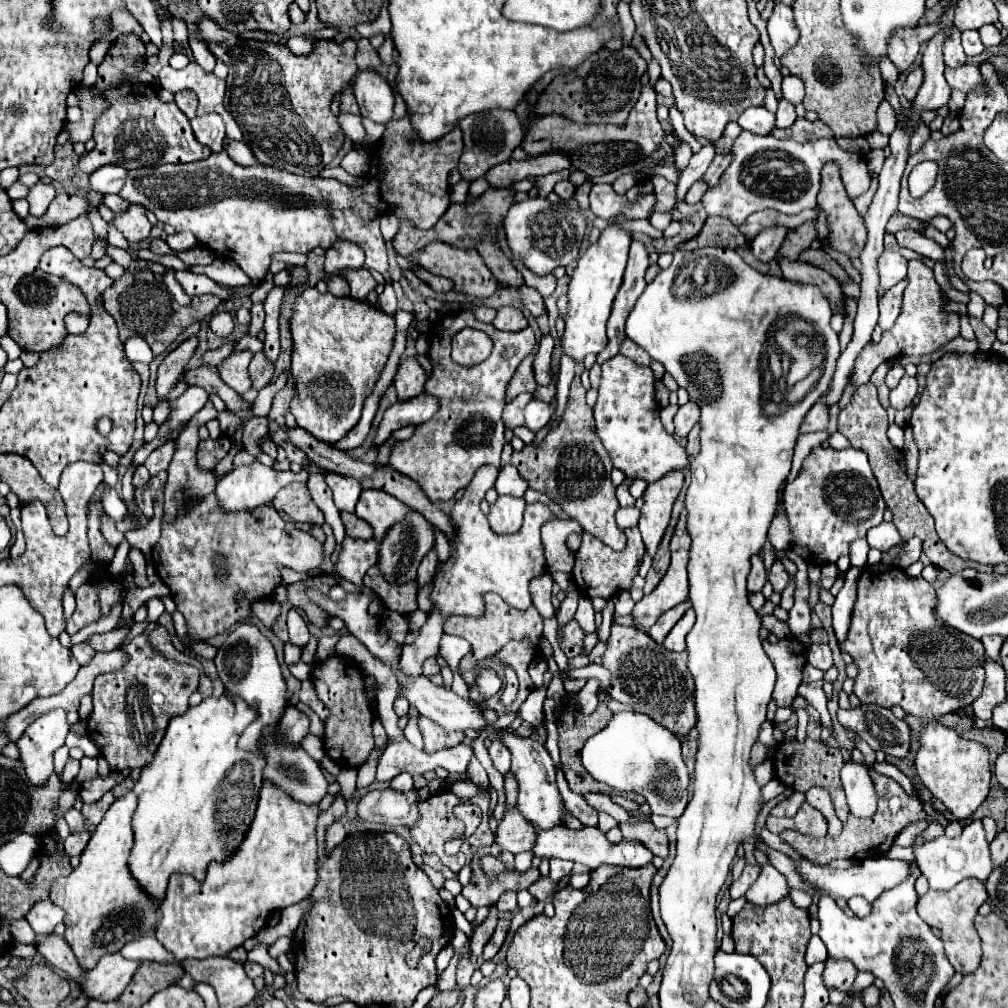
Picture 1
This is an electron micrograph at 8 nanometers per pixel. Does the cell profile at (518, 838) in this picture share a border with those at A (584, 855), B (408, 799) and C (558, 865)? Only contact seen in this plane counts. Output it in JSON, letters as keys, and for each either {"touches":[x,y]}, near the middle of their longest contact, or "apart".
{"A":{"touches":[535,840]},"B":"apart","C":"apart"}

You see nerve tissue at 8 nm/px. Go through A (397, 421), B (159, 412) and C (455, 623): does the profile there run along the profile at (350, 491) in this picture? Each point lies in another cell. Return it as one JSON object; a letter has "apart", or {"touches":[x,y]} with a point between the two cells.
{"A":"apart","B":"apart","C":"apart"}

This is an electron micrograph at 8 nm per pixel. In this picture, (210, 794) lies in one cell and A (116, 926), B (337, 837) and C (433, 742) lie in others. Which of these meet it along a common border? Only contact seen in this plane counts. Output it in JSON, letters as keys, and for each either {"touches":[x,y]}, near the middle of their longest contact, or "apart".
{"A":{"touches":[130,851]},"B":"apart","C":"apart"}

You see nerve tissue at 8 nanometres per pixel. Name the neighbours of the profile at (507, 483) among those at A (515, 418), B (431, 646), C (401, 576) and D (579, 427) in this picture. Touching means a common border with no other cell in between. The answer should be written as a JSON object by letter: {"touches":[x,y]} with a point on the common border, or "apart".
{"A":"apart","B":{"touches":[496,477]},"C":"apart","D":{"touches":[520,474]}}

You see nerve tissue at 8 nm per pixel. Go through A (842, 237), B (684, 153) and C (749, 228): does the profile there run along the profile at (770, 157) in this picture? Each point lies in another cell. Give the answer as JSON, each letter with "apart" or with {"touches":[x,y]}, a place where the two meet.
{"A":{"touches":[840,178]},"B":"apart","C":{"touches":[776,210]}}

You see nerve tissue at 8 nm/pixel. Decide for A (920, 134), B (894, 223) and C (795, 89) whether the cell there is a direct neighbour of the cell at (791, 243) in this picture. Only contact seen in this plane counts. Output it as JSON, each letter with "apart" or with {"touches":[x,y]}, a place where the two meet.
{"A":"apart","B":"apart","C":"apart"}

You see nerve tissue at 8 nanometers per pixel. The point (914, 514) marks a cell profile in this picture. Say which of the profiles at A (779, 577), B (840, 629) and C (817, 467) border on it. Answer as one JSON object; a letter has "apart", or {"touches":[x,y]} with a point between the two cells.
{"A":"apart","B":"apart","C":{"touches":[872,473]}}

